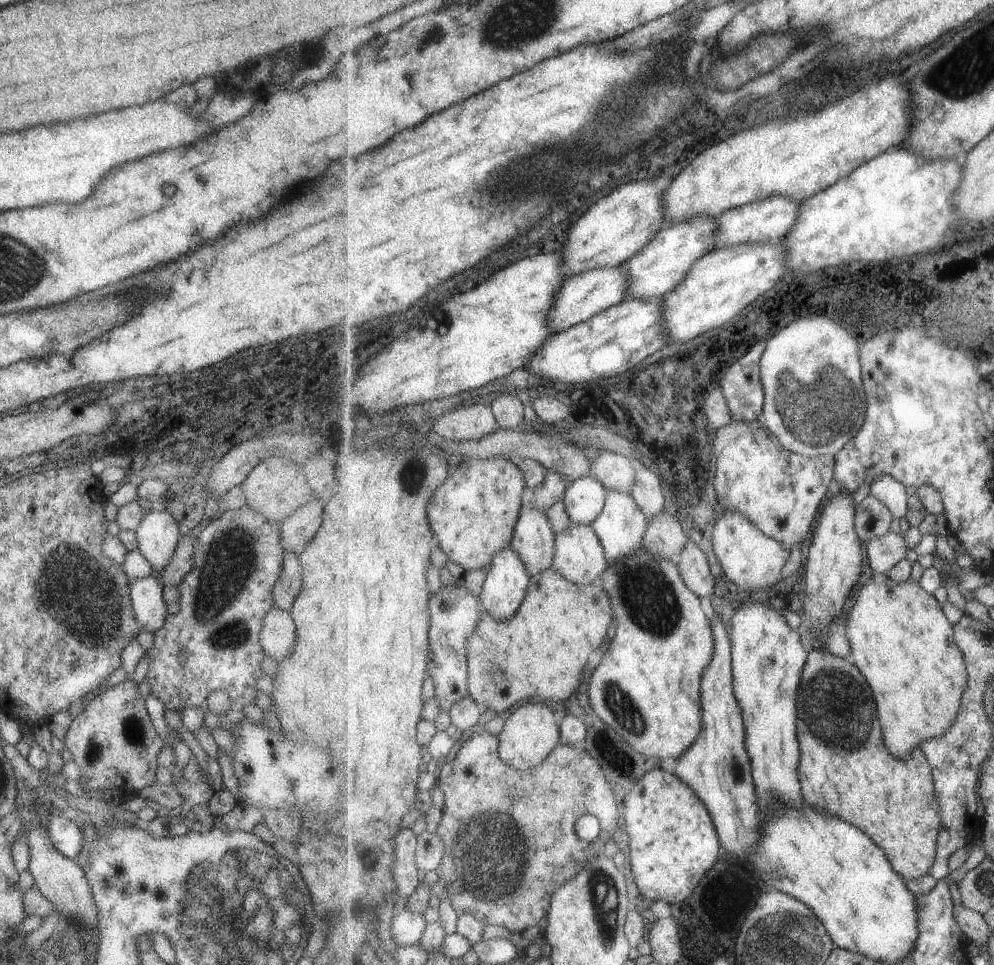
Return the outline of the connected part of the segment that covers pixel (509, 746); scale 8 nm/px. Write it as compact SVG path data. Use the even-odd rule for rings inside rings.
M545 702L525 703L515 709L505 720L503 729L498 735L499 752L503 762L519 770L539 766L555 750L560 740L561 722L555 715Z

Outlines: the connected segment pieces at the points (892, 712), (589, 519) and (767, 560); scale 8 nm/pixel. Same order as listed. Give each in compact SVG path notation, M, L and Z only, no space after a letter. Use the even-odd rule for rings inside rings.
M888 576L883 584L877 584L875 580L871 579L859 590L856 603L851 608L845 622L845 632L848 634L852 644L852 661L855 662L861 669L861 672L865 674L867 680L869 680L869 684L871 684L871 688L873 688L873 692L875 692L877 704L879 704L879 716L881 716L881 722L883 722L885 744L891 748L891 752L895 752L895 756L899 756L899 758L903 758L903 760L906 761L925 741L944 735L953 726L955 717L958 715L962 703L963 693L968 687L968 680L970 679L968 676L966 657L955 638L954 624L951 624L951 622L947 620L942 605L943 604L937 602L937 598L935 598L933 594L929 594L919 582L909 579L906 583L900 583Z
M581 477L569 484L563 502L571 522L592 525L604 509L609 493L595 477Z
M722 512L713 530L713 550L727 578L745 590L765 590L779 582L789 552L781 541L767 536L743 513Z

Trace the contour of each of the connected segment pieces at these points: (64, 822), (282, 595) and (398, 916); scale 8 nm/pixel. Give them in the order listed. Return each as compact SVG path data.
M51 816L44 826L45 832L55 850L65 858L77 862L82 857L85 843L79 828L62 816Z
M283 550L282 560L281 571L271 593L274 606L289 612L301 586L301 568L297 556L289 550Z
M406 908L394 912L390 916L388 926L397 944L409 946L420 942L428 924L423 913Z

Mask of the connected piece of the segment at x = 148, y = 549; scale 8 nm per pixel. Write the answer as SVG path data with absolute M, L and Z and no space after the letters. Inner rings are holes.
M154 507L145 512L143 519L134 531L136 548L153 571L161 571L167 560L171 560L173 550L181 533L177 529L172 514L168 510Z

